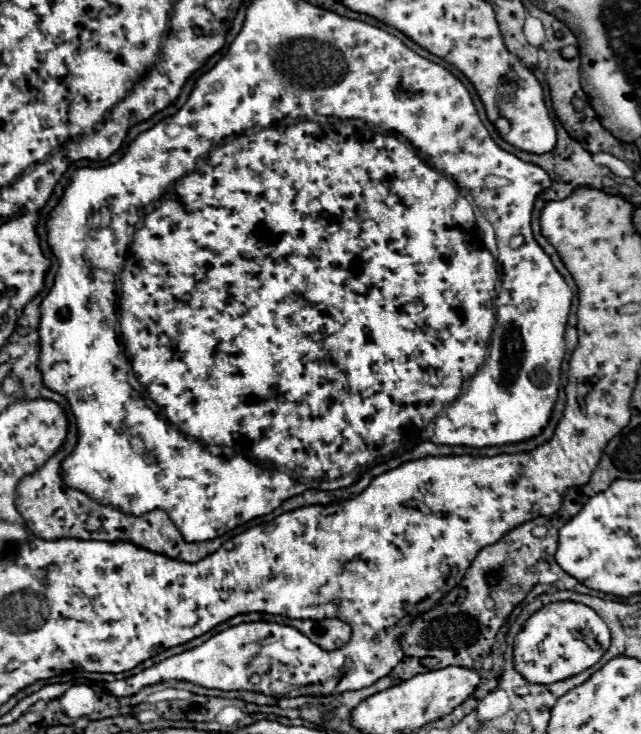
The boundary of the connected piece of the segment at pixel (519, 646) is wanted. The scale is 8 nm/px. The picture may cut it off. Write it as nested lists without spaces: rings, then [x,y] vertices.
[[[552,602],[534,612],[514,638],[514,668],[532,684],[554,684],[594,666],[610,646],[610,630],[586,604]]]

